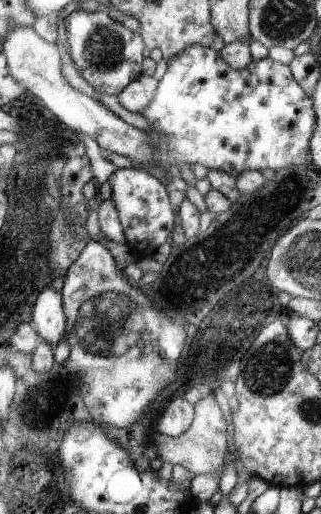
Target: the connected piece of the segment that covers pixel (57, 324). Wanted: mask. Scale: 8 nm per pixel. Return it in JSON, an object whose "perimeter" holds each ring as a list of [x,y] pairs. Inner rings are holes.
{"perimeter":[[[50,286],[39,290],[33,306],[32,318],[35,332],[47,344],[55,348],[66,339],[66,316],[62,307],[62,296]]]}

